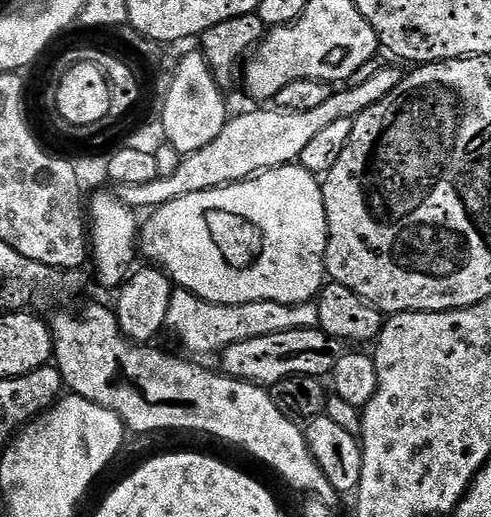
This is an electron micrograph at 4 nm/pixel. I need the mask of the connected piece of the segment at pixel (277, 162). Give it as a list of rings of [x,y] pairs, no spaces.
[[[381,65],[378,73],[370,77],[363,85],[345,86],[333,90],[323,105],[305,111],[248,111],[245,115],[233,114],[228,123],[210,141],[210,145],[198,149],[198,153],[183,156],[178,169],[169,175],[160,175],[154,181],[146,181],[146,185],[117,186],[114,194],[128,207],[155,209],[162,205],[170,205],[170,201],[178,201],[178,197],[190,197],[190,193],[217,191],[228,183],[241,183],[243,179],[251,179],[261,171],[272,171],[275,167],[287,167],[299,160],[302,149],[322,129],[327,129],[334,121],[355,119],[357,115],[370,109],[370,105],[378,105],[382,97],[394,93],[394,89],[402,78],[402,71],[396,67]]]

